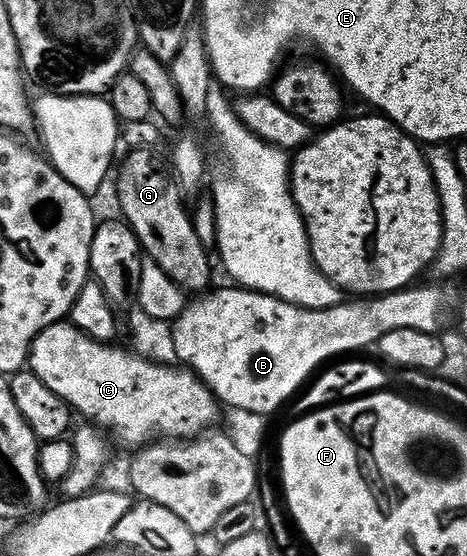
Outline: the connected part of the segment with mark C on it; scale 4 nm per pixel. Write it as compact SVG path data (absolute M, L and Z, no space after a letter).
M61 319L36 333L28 352L27 368L38 375L38 379L42 379L42 383L46 383L46 387L50 387L50 391L61 397L79 416L81 413L84 419L101 430L113 429L131 447L143 446L151 438L148 437L151 433L158 432L170 433L174 439L188 439L199 434L207 426L204 425L207 421L215 419L217 398L195 372L184 367L171 369L171 364L157 363L139 352L131 352L119 349L116 343L96 341L75 325Z

